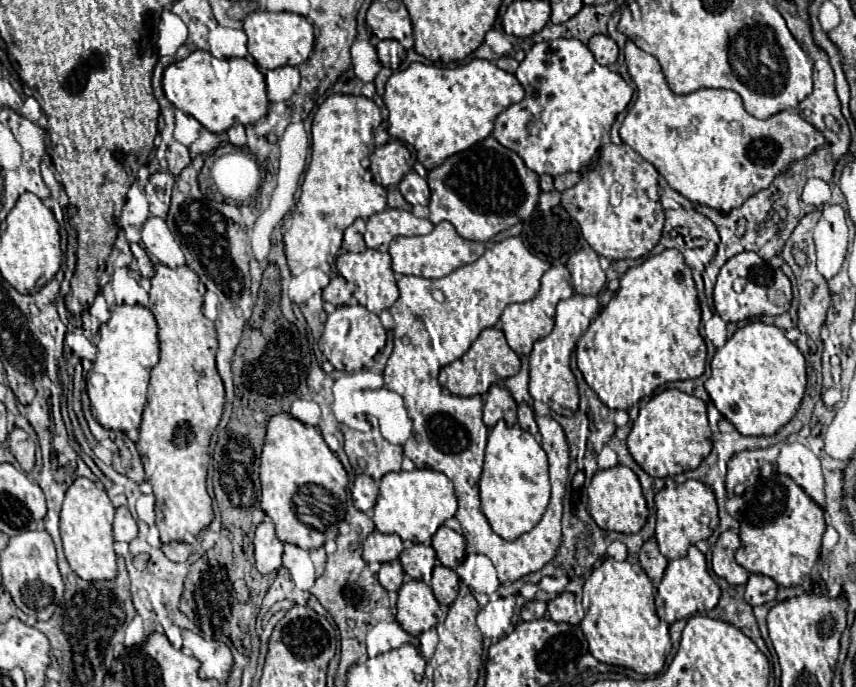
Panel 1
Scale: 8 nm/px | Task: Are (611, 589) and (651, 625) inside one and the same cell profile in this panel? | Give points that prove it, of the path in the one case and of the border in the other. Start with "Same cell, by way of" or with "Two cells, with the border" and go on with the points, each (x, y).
Same cell, by way of (651, 619)

